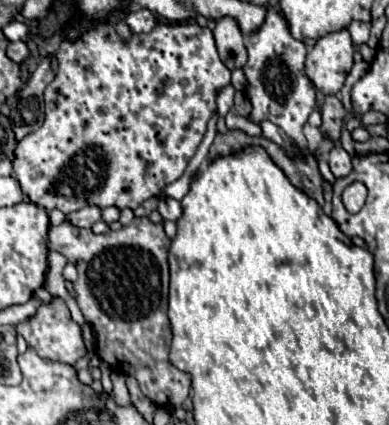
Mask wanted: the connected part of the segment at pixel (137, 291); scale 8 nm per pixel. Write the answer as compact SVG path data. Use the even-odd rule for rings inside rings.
M134 218L128 226L120 228L118 232L112 232L112 230L110 230L108 234L92 234L90 230L80 230L80 228L76 228L76 226L68 226L68 222L64 222L64 224L60 224L60 226L50 226L50 230L48 230L48 240L50 240L48 248L60 252L62 256L66 256L68 262L72 262L72 264L76 266L76 270L78 270L78 280L74 282L74 288L76 288L76 294L78 294L76 302L78 302L78 306L80 306L80 310L82 310L86 322L92 324L94 330L98 332L98 356L100 356L114 372L132 374L132 376L138 380L140 390L144 392L144 396L150 398L156 406L162 406L162 408L180 406L180 404L188 398L188 392L190 392L190 378L188 378L188 374L176 370L176 368L168 362L168 346L170 346L172 334L170 334L168 316L166 316L166 310L168 310L168 260L166 260L164 256L168 254L168 242L170 242L170 238L164 234L162 224L150 224L148 218Z

